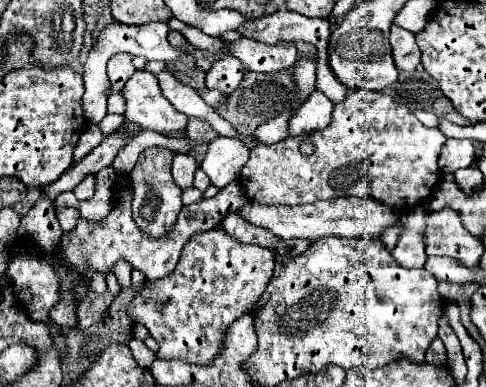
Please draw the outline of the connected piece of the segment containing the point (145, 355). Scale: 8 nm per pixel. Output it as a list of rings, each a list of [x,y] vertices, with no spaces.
[[[132,338],[128,342],[128,346],[130,346],[130,350],[132,350],[132,354],[134,354],[134,358],[139,366],[144,369],[149,369],[156,359],[156,354],[147,346],[144,346],[144,342],[138,340],[138,338]]]

